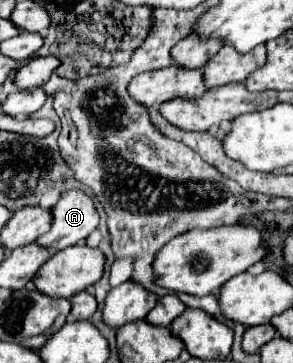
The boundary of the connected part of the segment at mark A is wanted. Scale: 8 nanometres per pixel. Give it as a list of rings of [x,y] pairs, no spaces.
[[[77,189],[65,191],[53,207],[51,215],[51,229],[37,239],[37,243],[49,253],[57,253],[65,247],[85,241],[89,233],[99,225],[93,199]]]

